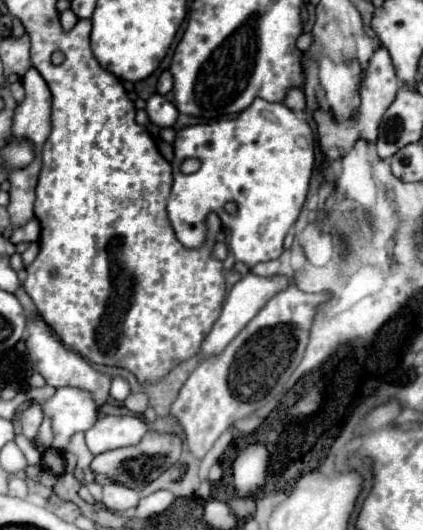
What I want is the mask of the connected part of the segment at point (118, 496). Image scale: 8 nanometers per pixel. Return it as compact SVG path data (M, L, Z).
M97 479L103 485L103 505L109 511L125 511L137 505L139 501L139 493L135 493L133 489L123 489L123 485L111 485L111 481L103 481Z

